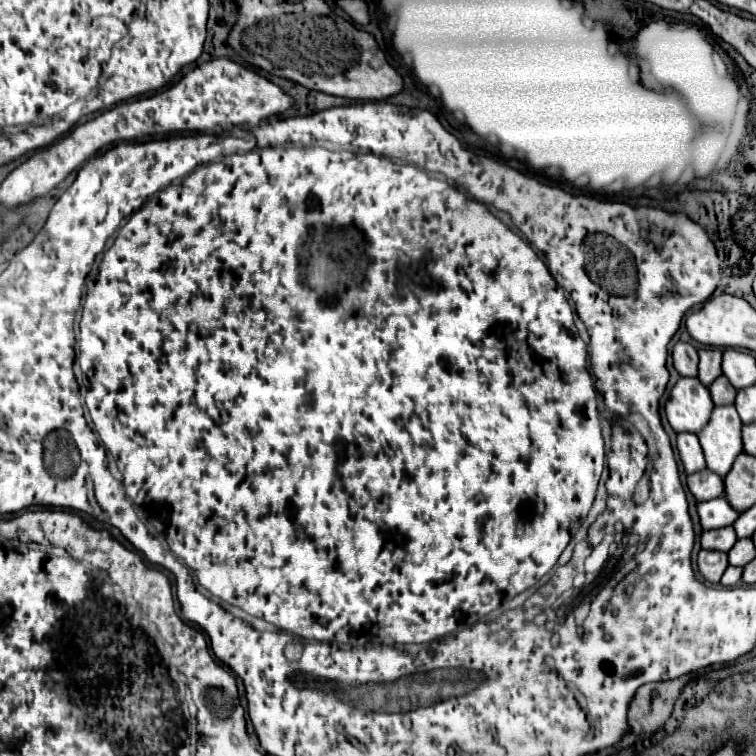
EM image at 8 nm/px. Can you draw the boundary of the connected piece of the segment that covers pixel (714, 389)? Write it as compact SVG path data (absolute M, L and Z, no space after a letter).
M720 375L710 387L710 397L712 397L712 403L714 405L732 405L734 403L734 397L736 397L736 389L730 385L730 381Z

